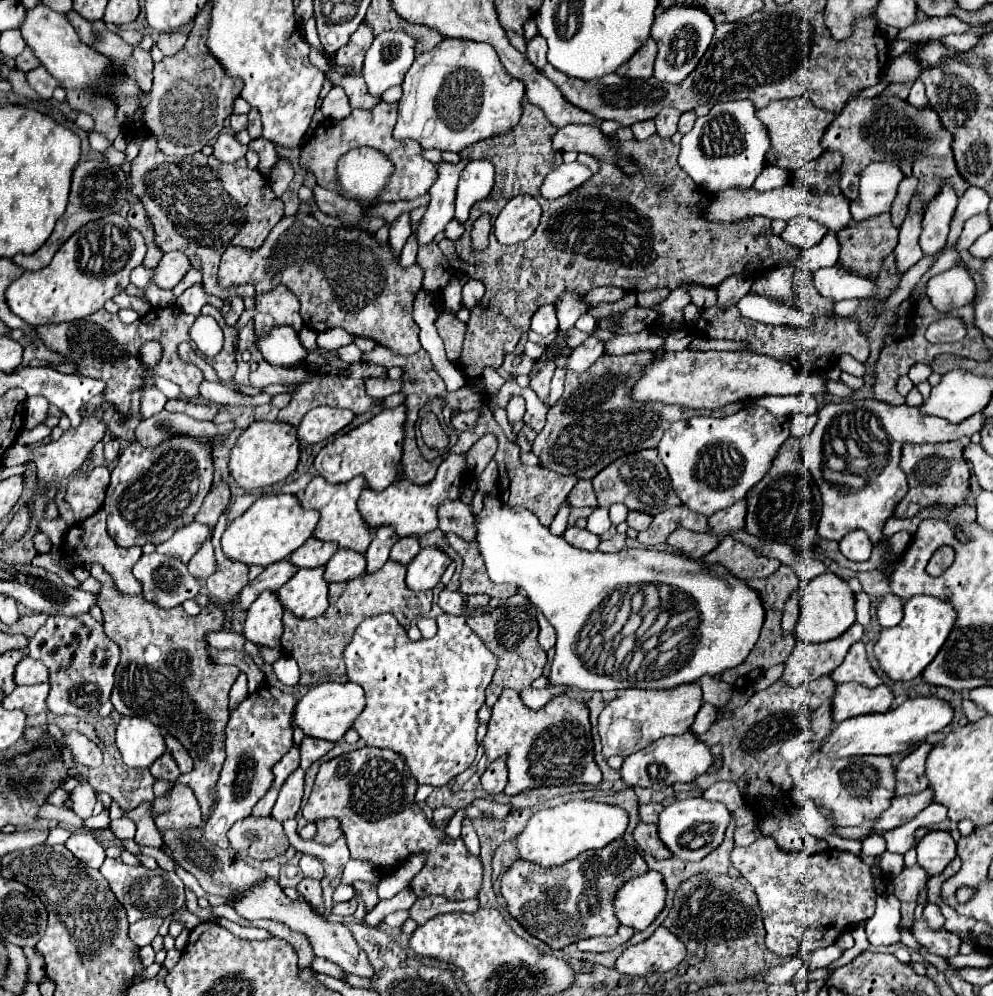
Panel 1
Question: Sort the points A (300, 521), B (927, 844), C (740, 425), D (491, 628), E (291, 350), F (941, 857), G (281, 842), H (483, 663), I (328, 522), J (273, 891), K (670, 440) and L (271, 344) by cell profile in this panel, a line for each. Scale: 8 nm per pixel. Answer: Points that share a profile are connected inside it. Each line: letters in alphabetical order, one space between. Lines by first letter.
A
B F
C K
D
E L
G
H
I
J

